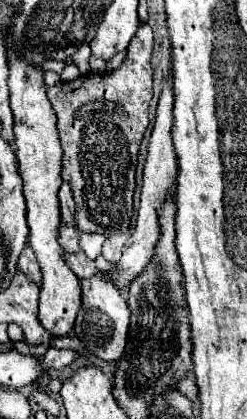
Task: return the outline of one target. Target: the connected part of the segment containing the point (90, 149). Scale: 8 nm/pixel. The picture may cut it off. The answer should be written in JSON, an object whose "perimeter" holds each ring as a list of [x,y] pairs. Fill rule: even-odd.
{"perimeter":[[[141,25],[133,41],[129,43],[127,57],[123,65],[113,73],[91,73],[75,81],[59,81],[55,87],[47,89],[47,97],[57,115],[57,127],[61,131],[63,147],[63,171],[61,175],[73,175],[73,199],[75,199],[75,229],[85,233],[125,233],[133,215],[133,191],[135,191],[135,167],[137,151],[143,133],[149,125],[147,109],[153,97],[151,87],[151,49],[153,31],[149,25]]]}

